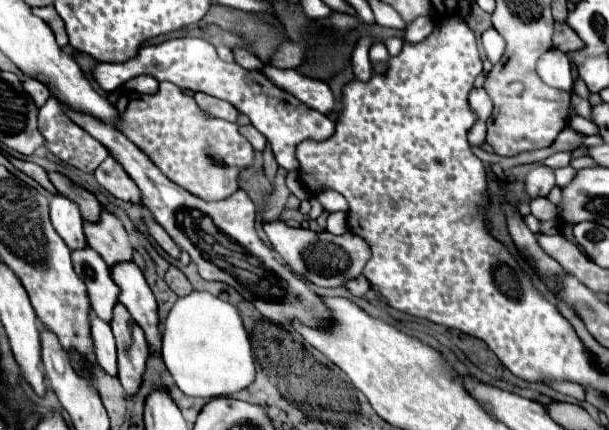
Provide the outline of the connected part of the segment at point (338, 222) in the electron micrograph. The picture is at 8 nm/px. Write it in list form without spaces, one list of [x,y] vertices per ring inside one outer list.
[[[347,212],[330,213],[327,217],[326,230],[334,235],[342,235],[347,232]]]

